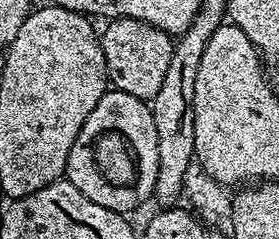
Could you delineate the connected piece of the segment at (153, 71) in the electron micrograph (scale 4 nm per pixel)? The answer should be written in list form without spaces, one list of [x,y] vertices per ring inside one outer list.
[[[117,18],[106,23],[101,30],[103,55],[107,65],[107,81],[129,96],[137,96],[142,102],[150,103],[161,89],[165,72],[169,69],[169,60],[175,47],[172,35],[153,24],[145,24],[132,18]]]

